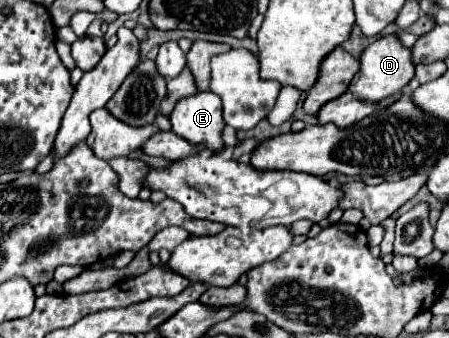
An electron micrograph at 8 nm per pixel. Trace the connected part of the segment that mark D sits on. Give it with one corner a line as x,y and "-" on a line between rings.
387,35
371,43
359,57
359,73
355,75
355,81
351,81
349,91
367,103
379,103
381,99
399,93
413,77
415,77
415,65
411,61
411,51
401,45
397,35

